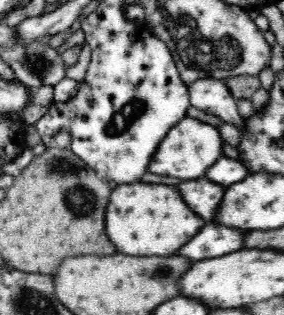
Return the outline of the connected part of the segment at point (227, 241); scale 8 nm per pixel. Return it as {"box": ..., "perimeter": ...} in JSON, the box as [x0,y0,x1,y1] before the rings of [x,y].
{"box":[178,223,244,261],"perimeter":[[[208,223],[206,227],[202,227],[198,235],[194,235],[194,239],[190,239],[190,243],[186,243],[178,251],[178,255],[184,255],[192,261],[200,261],[200,259],[222,257],[242,247],[244,247],[244,231]]]}

